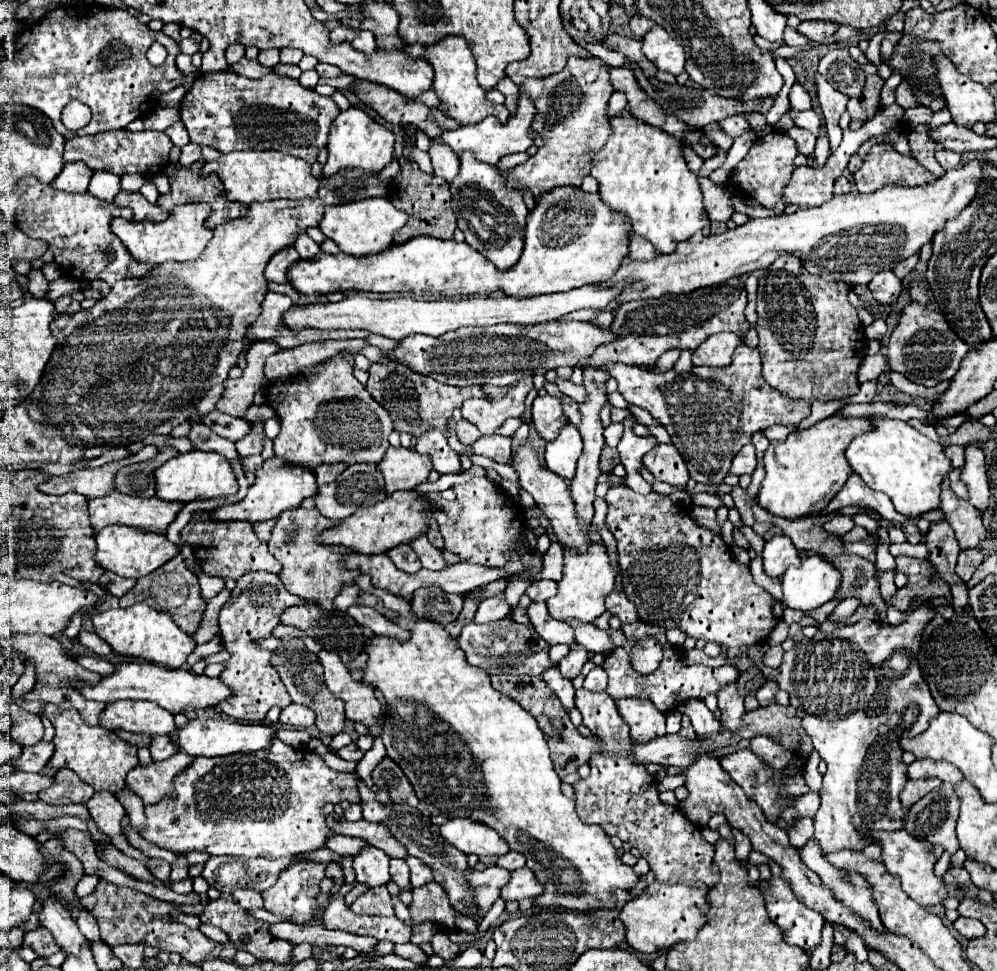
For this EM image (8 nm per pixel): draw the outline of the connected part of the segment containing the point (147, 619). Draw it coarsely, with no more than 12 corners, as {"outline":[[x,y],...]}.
{"outline":[[146,604],[92,616],[118,654],[182,668],[196,642]]}

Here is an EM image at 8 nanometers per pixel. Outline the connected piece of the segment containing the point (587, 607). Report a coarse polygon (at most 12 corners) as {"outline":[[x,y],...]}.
{"outline":[[604,542],[564,550],[556,620],[594,622],[618,572]]}

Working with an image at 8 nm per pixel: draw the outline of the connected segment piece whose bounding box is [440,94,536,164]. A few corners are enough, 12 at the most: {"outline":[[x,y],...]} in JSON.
{"outline":[[528,94],[500,124],[494,116],[440,136],[456,154],[498,164],[526,152],[536,116]]}

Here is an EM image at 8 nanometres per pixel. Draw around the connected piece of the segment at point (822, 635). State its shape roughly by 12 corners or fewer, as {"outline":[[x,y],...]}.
{"outline":[[898,626],[818,630],[774,680],[828,764],[822,854],[902,830],[900,738],[940,712]]}

